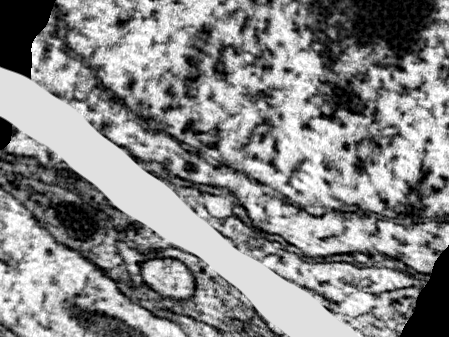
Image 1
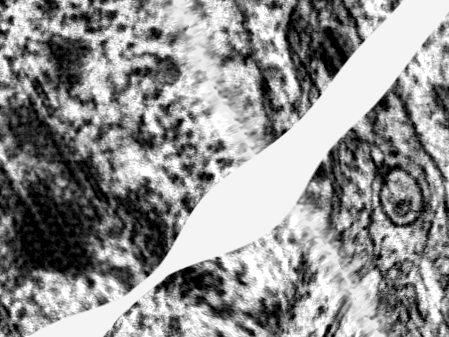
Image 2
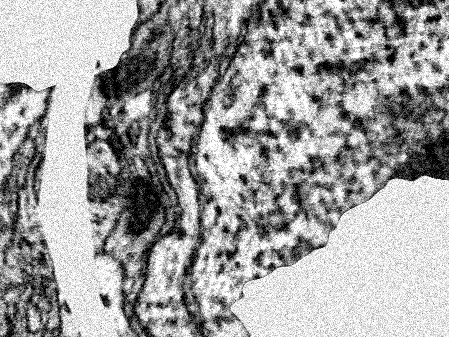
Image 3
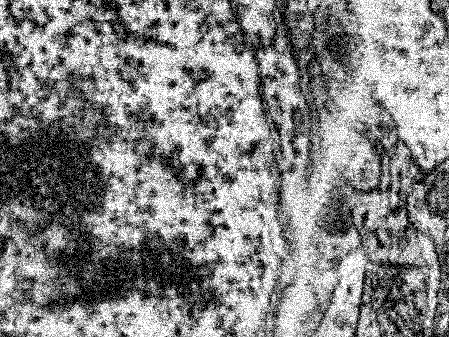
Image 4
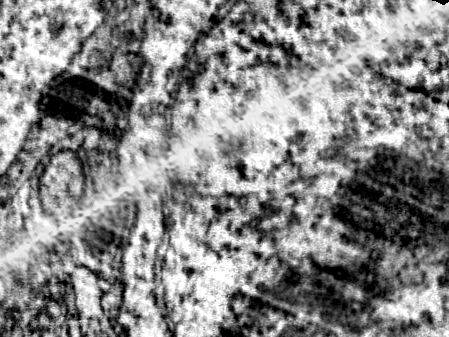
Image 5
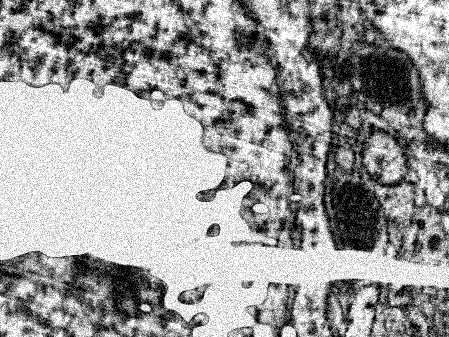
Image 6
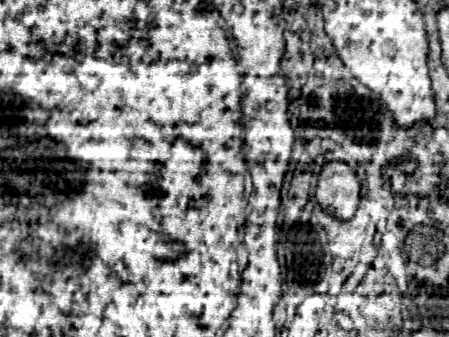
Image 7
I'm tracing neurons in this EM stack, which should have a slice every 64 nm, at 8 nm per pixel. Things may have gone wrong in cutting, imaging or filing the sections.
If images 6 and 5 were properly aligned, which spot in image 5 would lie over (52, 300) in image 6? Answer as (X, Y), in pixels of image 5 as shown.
(399, 304)

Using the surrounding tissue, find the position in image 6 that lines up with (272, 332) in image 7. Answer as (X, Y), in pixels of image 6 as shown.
(328, 334)

